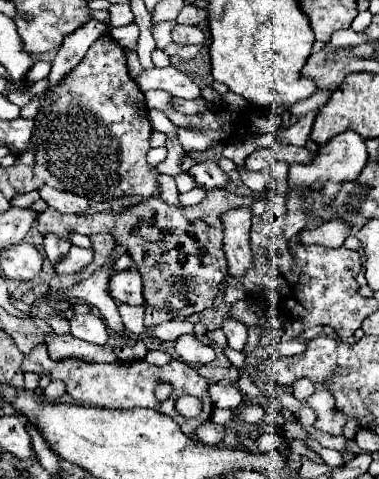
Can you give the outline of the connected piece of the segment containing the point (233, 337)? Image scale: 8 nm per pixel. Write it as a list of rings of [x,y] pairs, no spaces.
[[[226,317],[222,321],[222,331],[224,331],[224,335],[228,339],[228,345],[232,349],[236,349],[236,351],[242,351],[244,349],[246,339],[248,339],[248,329],[246,329],[244,323],[240,323],[240,321],[232,319],[232,317]]]

